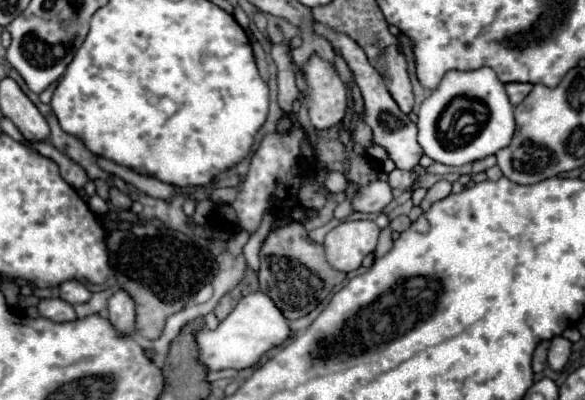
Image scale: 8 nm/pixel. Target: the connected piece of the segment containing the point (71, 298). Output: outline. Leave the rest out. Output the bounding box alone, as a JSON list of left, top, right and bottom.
[61,280,91,304]

